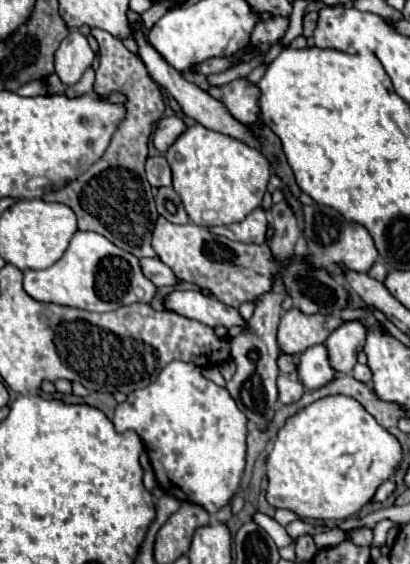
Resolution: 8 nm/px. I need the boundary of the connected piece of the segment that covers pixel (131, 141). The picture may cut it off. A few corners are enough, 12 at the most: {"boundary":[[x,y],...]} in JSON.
{"boundary":[[93,29],[93,91],[127,95],[105,155],[45,201],[69,205],[135,257],[157,257],[145,183],[161,87],[137,53]]}

